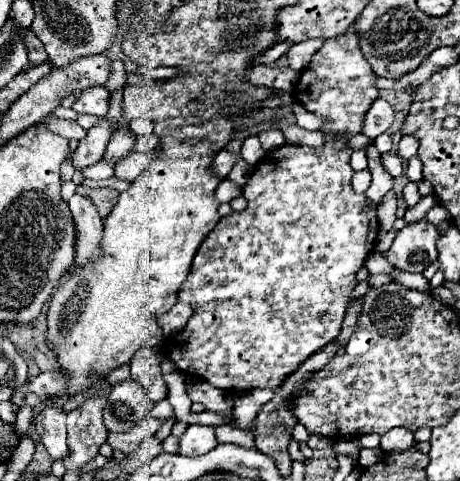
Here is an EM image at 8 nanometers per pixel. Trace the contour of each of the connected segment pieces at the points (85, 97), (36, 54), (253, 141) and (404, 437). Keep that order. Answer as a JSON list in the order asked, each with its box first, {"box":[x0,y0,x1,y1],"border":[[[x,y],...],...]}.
[{"box":[72,88,110,116],"border":[[[90,88],[76,98],[72,108],[76,112],[104,116],[108,112],[108,96],[110,96],[110,92],[106,88]]]},{"box":[24,30,48,64],"border":[[[28,30],[28,32],[24,34],[24,42],[26,42],[28,58],[30,58],[32,64],[44,64],[44,62],[48,62],[48,54],[44,52],[44,46],[40,44],[38,36],[36,36],[32,30]]]},{"box":[242,136,264,166],"border":[[[248,136],[242,144],[242,158],[254,166],[262,156],[264,156],[264,150],[258,142],[258,136]]]},{"box":[380,428,414,452],"border":[[[394,428],[386,436],[382,436],[380,444],[384,446],[382,448],[384,452],[400,452],[400,450],[406,450],[408,446],[414,444],[414,436],[406,428]]]}]

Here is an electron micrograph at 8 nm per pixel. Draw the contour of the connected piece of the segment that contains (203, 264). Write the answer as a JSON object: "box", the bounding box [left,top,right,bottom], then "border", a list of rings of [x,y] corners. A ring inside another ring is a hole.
{"box":[166,140,378,392],"border":[[[332,140],[332,142],[326,142],[324,146],[320,148],[298,148],[298,146],[282,146],[278,150],[272,150],[268,152],[258,166],[256,170],[252,172],[250,180],[246,182],[244,186],[244,198],[246,198],[246,208],[242,212],[232,212],[228,216],[224,216],[216,228],[206,236],[206,240],[202,240],[194,260],[192,260],[192,268],[190,268],[190,274],[186,278],[186,282],[180,286],[178,290],[178,300],[184,300],[192,306],[194,314],[192,318],[188,320],[186,328],[176,334],[174,338],[174,350],[166,350],[166,356],[186,374],[190,376],[196,376],[196,378],[202,378],[206,380],[208,384],[216,386],[216,388],[222,388],[222,390],[236,390],[236,392],[242,392],[242,390],[248,390],[248,388],[278,388],[284,378],[288,374],[292,374],[310,354],[314,354],[316,350],[320,350],[324,344],[328,344],[330,340],[334,340],[340,332],[340,326],[342,326],[342,320],[344,320],[344,314],[346,314],[346,308],[350,304],[350,296],[356,288],[356,274],[358,270],[364,266],[370,250],[374,248],[374,242],[376,242],[376,236],[378,236],[378,218],[376,218],[376,210],[370,208],[370,204],[366,202],[366,196],[364,194],[356,194],[350,186],[350,180],[352,180],[352,166],[350,166],[350,156],[352,149],[346,147],[346,144],[342,140]]]}

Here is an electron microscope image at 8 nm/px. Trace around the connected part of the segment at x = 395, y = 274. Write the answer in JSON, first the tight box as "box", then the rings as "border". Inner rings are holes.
{"box":[391,269,430,292],"border":[[[395,269],[391,274],[393,281],[404,284],[406,288],[412,288],[412,290],[418,290],[418,292],[428,292],[430,286],[428,286],[428,280],[420,273],[409,273],[398,269]]]}

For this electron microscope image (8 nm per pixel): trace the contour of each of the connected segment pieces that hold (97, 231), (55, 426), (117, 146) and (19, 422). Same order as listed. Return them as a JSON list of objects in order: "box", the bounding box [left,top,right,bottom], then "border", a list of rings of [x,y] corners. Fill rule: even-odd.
[{"box":[68,194,102,266],"border":[[[74,194],[68,202],[72,208],[74,224],[76,224],[76,262],[74,266],[88,264],[100,252],[102,238],[102,218],[96,212],[96,204],[86,196]]]},{"box":[34,398,68,460],"border":[[[50,398],[50,400],[46,400],[44,410],[34,418],[34,426],[40,436],[40,442],[46,446],[48,454],[56,460],[68,454],[66,416],[68,414],[58,404],[58,398]]]},{"box":[104,126,134,162],"border":[[[116,126],[116,132],[112,134],[112,140],[108,142],[104,158],[110,162],[118,162],[120,158],[124,158],[132,152],[132,146],[134,146],[134,134],[130,130]]]},{"box":[14,406,34,436],"border":[[[22,406],[22,408],[18,410],[18,414],[16,414],[16,422],[14,422],[14,428],[16,428],[16,432],[18,432],[20,436],[28,432],[28,428],[30,428],[30,424],[32,424],[32,418],[34,418],[32,408]]]}]

